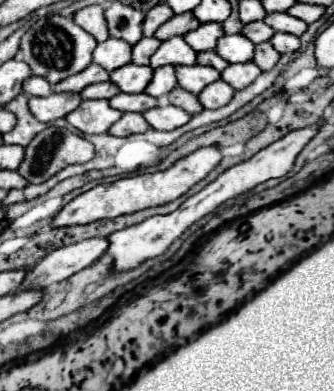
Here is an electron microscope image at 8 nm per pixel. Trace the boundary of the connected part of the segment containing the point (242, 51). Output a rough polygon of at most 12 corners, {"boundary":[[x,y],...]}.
{"boundary":[[242,34],[222,36],[216,52],[228,60],[250,62],[254,44]]}

